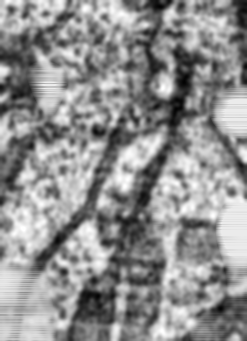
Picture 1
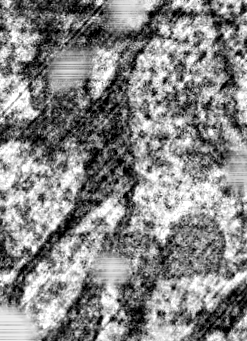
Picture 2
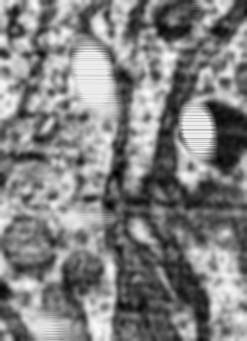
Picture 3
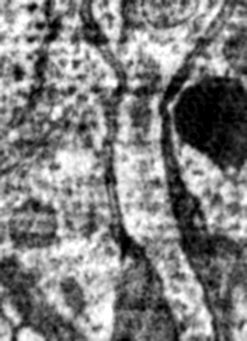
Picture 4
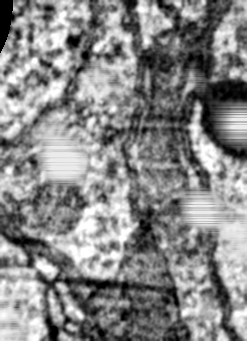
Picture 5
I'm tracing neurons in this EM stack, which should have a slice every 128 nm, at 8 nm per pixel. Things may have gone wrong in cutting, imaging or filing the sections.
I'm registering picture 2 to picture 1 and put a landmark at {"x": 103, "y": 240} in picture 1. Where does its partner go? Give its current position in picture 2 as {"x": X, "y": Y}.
{"x": 95, "y": 249}

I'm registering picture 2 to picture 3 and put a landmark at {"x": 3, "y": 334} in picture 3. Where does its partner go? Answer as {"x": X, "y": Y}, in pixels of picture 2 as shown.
{"x": 212, "y": 327}

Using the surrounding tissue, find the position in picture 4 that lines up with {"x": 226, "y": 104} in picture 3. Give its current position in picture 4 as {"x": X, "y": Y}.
{"x": 225, "y": 88}

